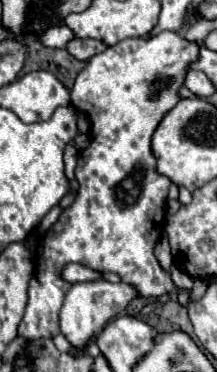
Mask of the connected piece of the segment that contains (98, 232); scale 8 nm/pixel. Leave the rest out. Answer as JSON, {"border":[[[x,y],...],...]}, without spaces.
{"border":[[[162,31],[152,37],[132,37],[124,39],[106,51],[90,57],[84,69],[78,73],[72,87],[72,107],[90,119],[90,145],[78,155],[76,179],[80,189],[74,203],[62,211],[54,223],[50,237],[48,233],[40,239],[36,247],[36,271],[28,287],[28,305],[18,327],[18,335],[26,339],[54,337],[60,333],[58,311],[62,307],[64,295],[70,283],[64,283],[58,273],[66,263],[80,263],[94,271],[112,271],[120,279],[134,287],[138,297],[158,299],[176,291],[170,273],[162,269],[154,255],[154,245],[164,229],[166,215],[166,195],[170,179],[156,171],[156,157],[152,153],[152,135],[158,129],[166,113],[180,101],[180,87],[184,85],[186,73],[194,61],[200,57],[200,47],[196,41],[188,41],[178,31]]]}

